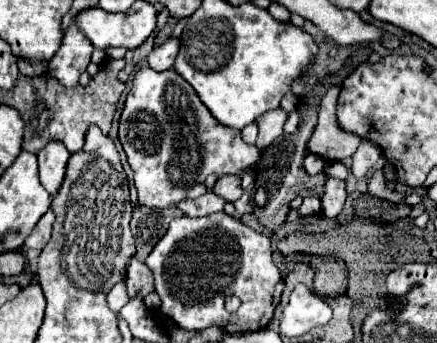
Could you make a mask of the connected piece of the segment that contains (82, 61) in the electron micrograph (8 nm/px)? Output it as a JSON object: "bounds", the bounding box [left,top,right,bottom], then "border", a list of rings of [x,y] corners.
{"bounds":[48,18,94,88],"border":[[[72,18],[70,26],[64,32],[62,46],[58,48],[58,52],[48,62],[50,76],[54,76],[66,88],[78,86],[80,74],[90,64],[92,50],[94,50],[94,46],[88,44],[88,38],[82,34],[76,20]]]}

